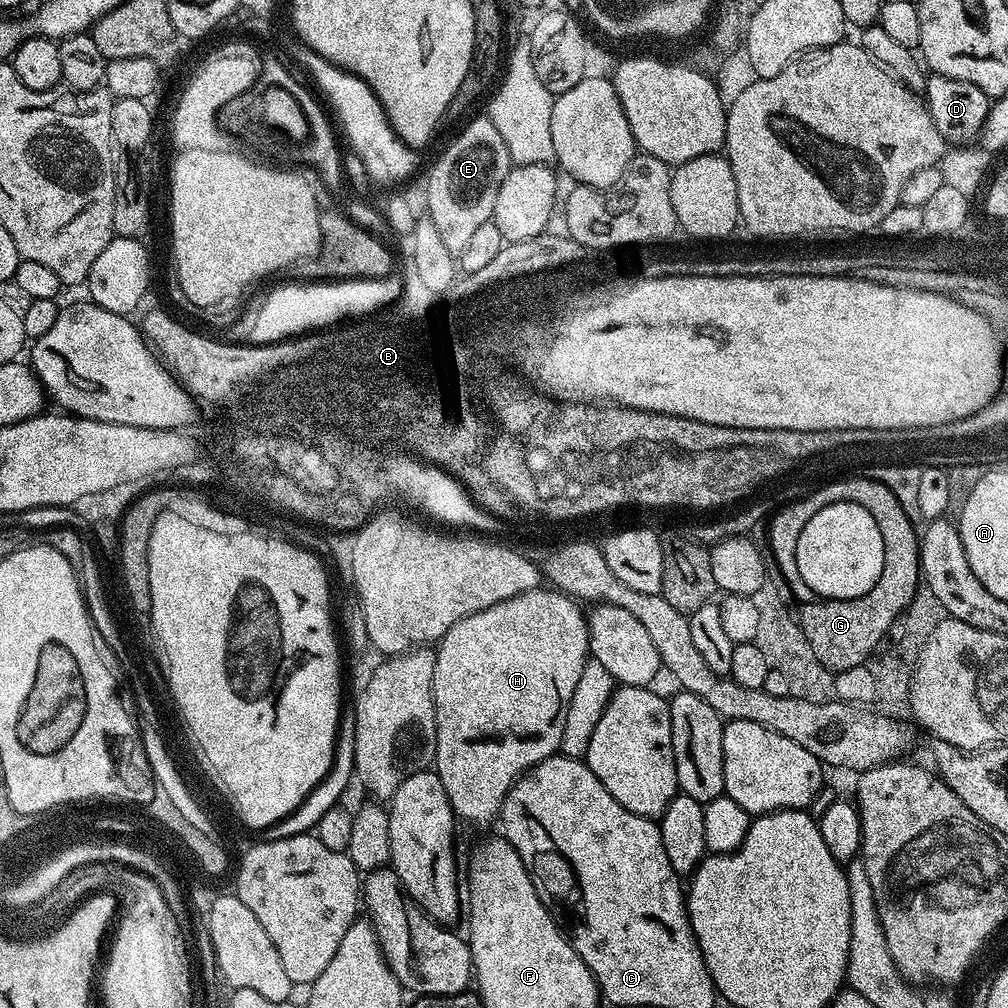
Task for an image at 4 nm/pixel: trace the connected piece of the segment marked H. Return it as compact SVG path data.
M548 586L535 588L532 592L523 592L509 600L498 602L481 612L470 614L450 630L435 645L436 661L434 662L434 702L436 703L436 758L434 771L446 790L446 798L450 802L453 813L460 816L468 824L488 824L495 821L500 815L500 807L504 805L506 794L517 780L533 768L538 762L542 762L547 756L555 756L560 752L560 743L564 737L566 726L566 714L570 706L570 698L574 698L574 686L578 686L578 678L582 678L582 670L586 667L590 653L588 650L588 621L585 609L573 597Z

